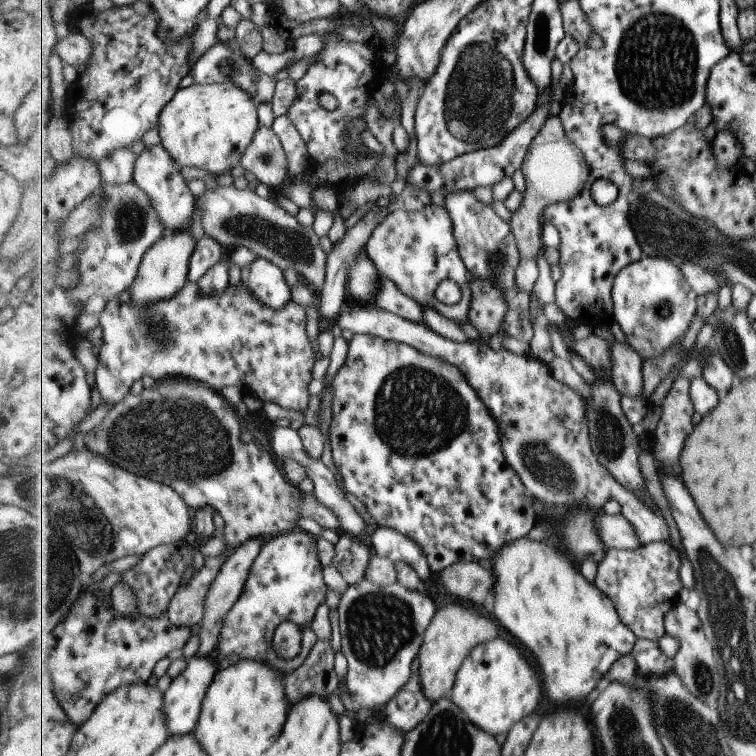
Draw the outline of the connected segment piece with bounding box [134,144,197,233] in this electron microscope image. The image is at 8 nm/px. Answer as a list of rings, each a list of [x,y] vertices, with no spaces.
[[[162,144],[146,147],[143,154],[137,156],[134,180],[141,188],[147,190],[147,194],[153,202],[153,208],[157,208],[157,216],[165,226],[166,233],[187,230],[193,222],[197,200],[195,200],[196,196],[193,195],[185,176],[184,178],[183,176],[173,157]]]

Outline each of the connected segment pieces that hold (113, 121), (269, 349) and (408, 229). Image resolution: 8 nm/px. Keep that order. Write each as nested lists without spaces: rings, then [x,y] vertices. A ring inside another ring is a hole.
[[[91,3],[79,7],[73,10],[69,18],[70,28],[77,29],[91,42],[93,56],[87,62],[85,72],[73,74],[67,93],[66,117],[73,132],[74,152],[100,163],[115,151],[131,149],[137,140],[142,140],[147,131],[158,128],[163,108],[180,90],[181,80],[192,72],[189,56],[193,52],[193,34],[181,42],[163,40],[163,36],[159,36],[161,16],[154,8],[147,16],[139,16],[137,10],[133,10],[130,5],[115,6],[109,12],[97,12],[93,8]]]
[[[188,280],[187,284],[185,284],[175,296],[171,296],[171,298],[167,298],[167,300],[161,300],[161,302],[157,300],[157,302],[152,305],[149,304],[149,302],[147,302],[147,304],[145,304],[145,302],[139,304],[139,302],[135,302],[135,300],[132,299],[129,302],[120,302],[118,299],[107,300],[104,310],[99,315],[101,317],[101,324],[103,324],[103,340],[98,355],[99,366],[97,366],[95,374],[92,375],[92,383],[98,389],[102,402],[105,402],[107,406],[112,407],[120,400],[125,399],[126,396],[129,395],[129,392],[131,392],[133,382],[141,380],[143,376],[150,376],[156,382],[165,380],[166,378],[173,378],[173,376],[183,376],[183,379],[201,382],[201,384],[205,384],[205,386],[208,386],[217,393],[223,393],[226,389],[231,388],[231,386],[233,386],[233,388],[237,386],[243,395],[255,393],[255,396],[262,404],[266,402],[277,403],[279,406],[287,408],[290,413],[293,411],[298,414],[303,413],[304,410],[309,408],[309,400],[313,398],[311,392],[309,392],[309,384],[311,384],[311,380],[313,380],[313,362],[315,360],[314,350],[316,348],[316,343],[309,340],[309,336],[307,336],[307,312],[305,312],[305,307],[296,304],[292,300],[289,300],[281,310],[275,310],[275,308],[271,308],[271,306],[267,304],[261,304],[259,298],[257,298],[253,292],[249,292],[249,288],[245,283],[240,282],[236,287],[229,286],[229,288],[227,288],[225,292],[221,292],[221,294],[205,296],[205,294],[201,292],[201,288],[199,288],[197,282]]]
[[[427,204],[421,210],[396,209],[373,231],[367,242],[367,254],[374,260],[382,276],[391,278],[399,290],[416,300],[422,307],[435,308],[437,312],[457,322],[469,322],[471,310],[470,272],[459,252],[454,224],[447,209],[437,204]],[[443,280],[453,280],[463,290],[459,304],[449,306],[435,298],[435,290]]]

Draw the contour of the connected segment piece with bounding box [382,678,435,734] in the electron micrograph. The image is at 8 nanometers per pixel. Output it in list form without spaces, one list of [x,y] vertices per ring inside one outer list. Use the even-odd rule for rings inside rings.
[[[411,678],[405,687],[390,700],[382,716],[387,718],[390,726],[395,724],[397,730],[403,730],[408,734],[415,726],[423,722],[434,704],[433,700],[425,696],[420,678]]]

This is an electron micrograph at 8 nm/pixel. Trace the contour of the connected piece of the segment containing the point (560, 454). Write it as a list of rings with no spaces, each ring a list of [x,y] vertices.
[[[352,305],[350,312],[345,312],[336,319],[336,325],[343,330],[349,329],[353,335],[379,336],[388,341],[399,341],[411,345],[413,348],[419,349],[419,352],[427,353],[427,356],[441,358],[441,360],[457,366],[466,376],[469,384],[477,390],[479,398],[485,402],[487,408],[490,408],[491,416],[498,421],[507,464],[510,464],[511,468],[519,474],[527,492],[538,500],[543,500],[551,506],[584,506],[595,512],[603,511],[609,500],[617,500],[622,506],[622,513],[635,526],[635,532],[637,532],[641,544],[663,542],[663,540],[669,542],[671,534],[669,534],[669,524],[665,522],[665,518],[660,514],[655,514],[653,510],[649,510],[637,498],[637,494],[627,490],[619,480],[615,480],[615,476],[611,474],[607,466],[603,466],[591,442],[587,402],[571,386],[559,382],[547,363],[535,358],[532,354],[519,356],[509,350],[495,350],[485,340],[471,341],[468,339],[465,342],[455,342],[455,340],[441,336],[426,324],[417,324],[413,320],[407,320],[401,315],[397,316],[379,306],[367,308]]]

